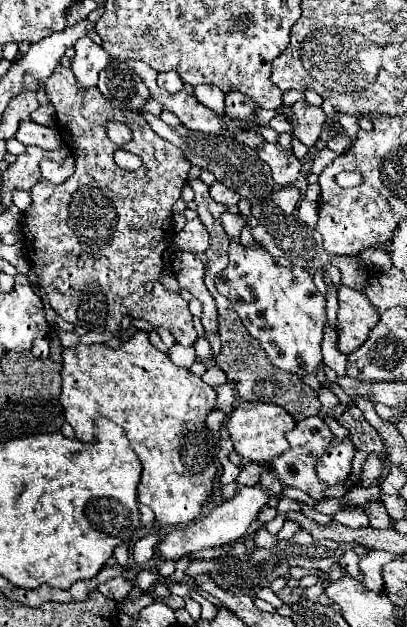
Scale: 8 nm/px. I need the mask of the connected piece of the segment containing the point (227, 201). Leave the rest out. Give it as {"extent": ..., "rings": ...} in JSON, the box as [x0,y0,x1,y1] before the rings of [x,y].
{"extent":[211,182,241,206],"rings":[[[215,182],[213,186],[211,186],[211,198],[215,200],[215,202],[219,202],[219,204],[225,204],[225,206],[233,206],[233,204],[239,204],[239,200],[241,200],[241,196],[237,194],[237,192],[233,192],[233,190],[229,190],[225,184],[219,184],[219,182]]]}

